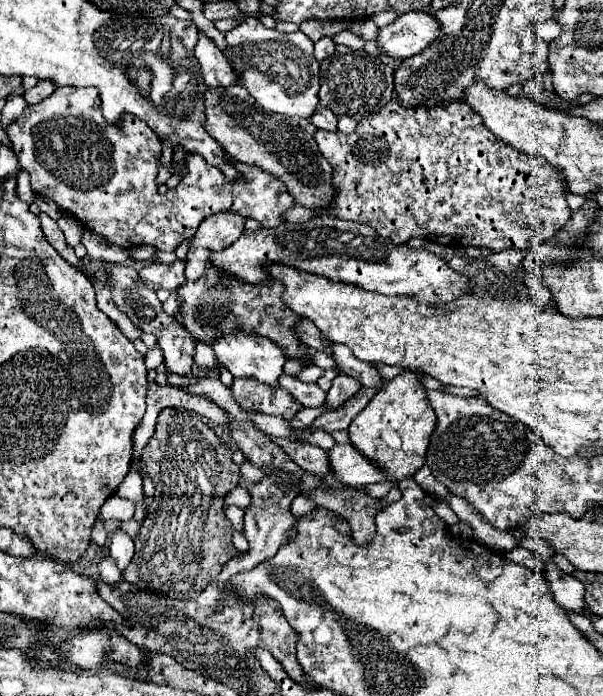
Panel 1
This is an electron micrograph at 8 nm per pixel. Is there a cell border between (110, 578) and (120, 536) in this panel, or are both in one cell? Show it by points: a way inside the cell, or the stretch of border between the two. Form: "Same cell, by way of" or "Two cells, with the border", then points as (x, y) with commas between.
Two cells, with the border (106, 553), (108, 555), (111, 555), (116, 560), (117, 566), (123, 572)

